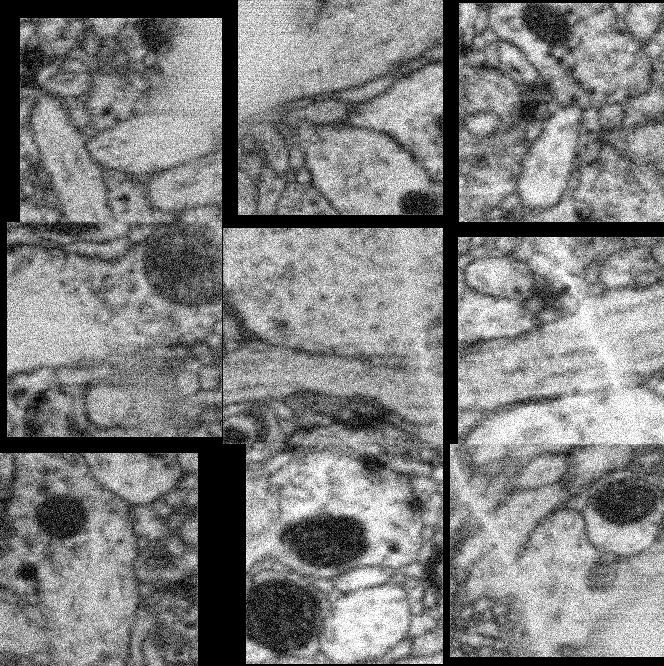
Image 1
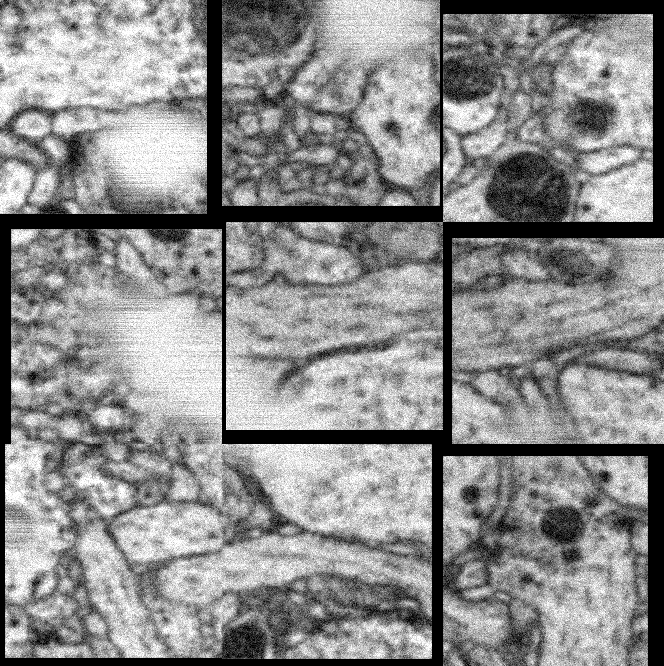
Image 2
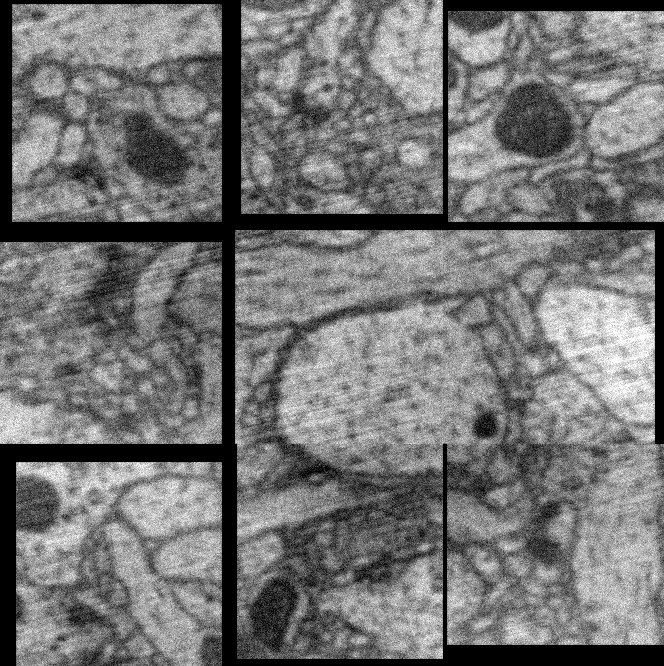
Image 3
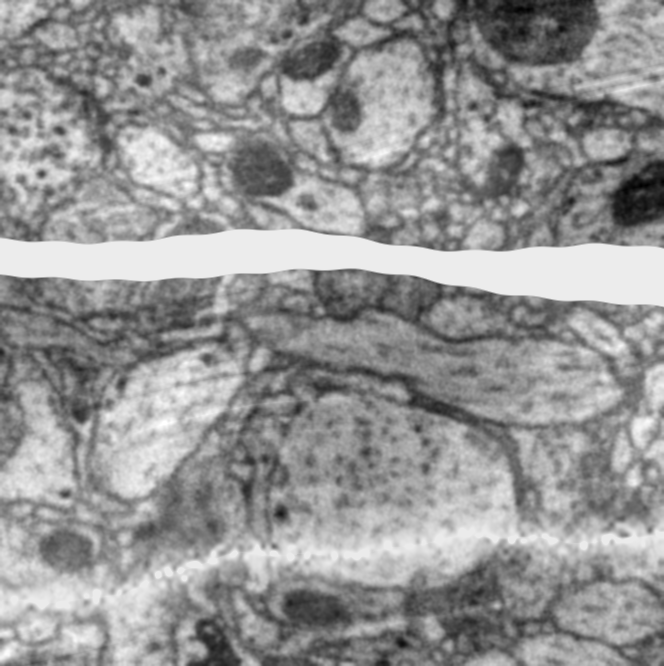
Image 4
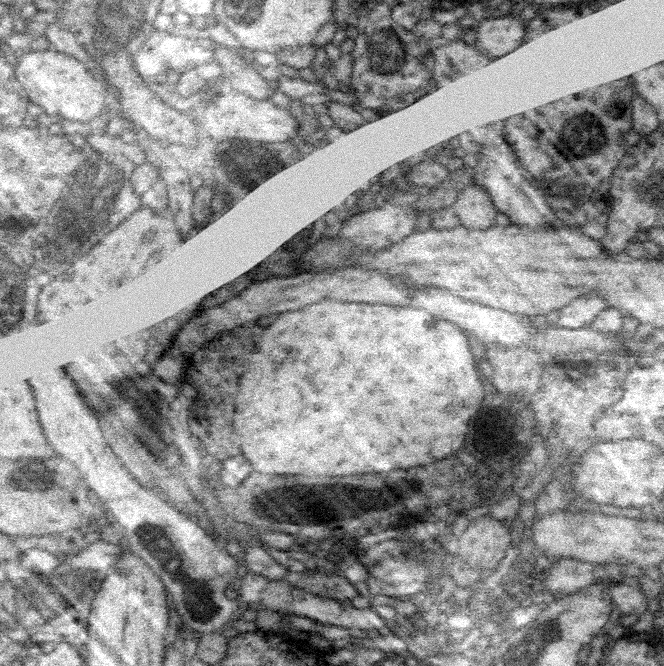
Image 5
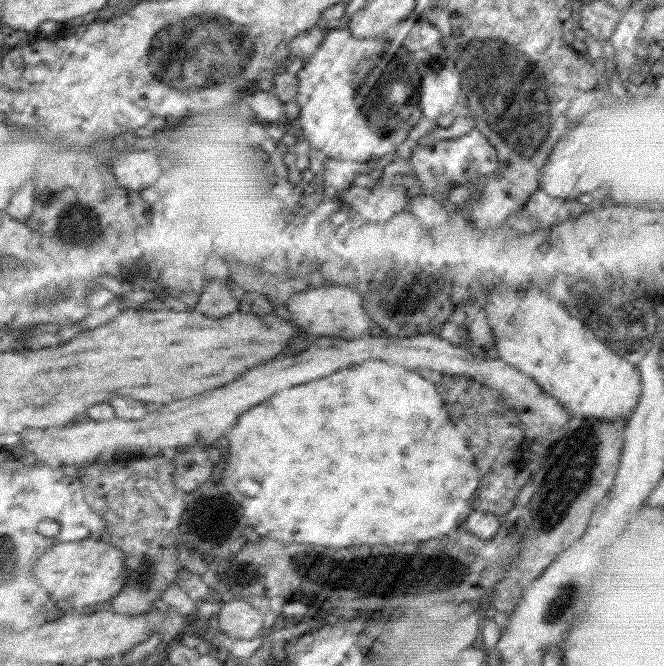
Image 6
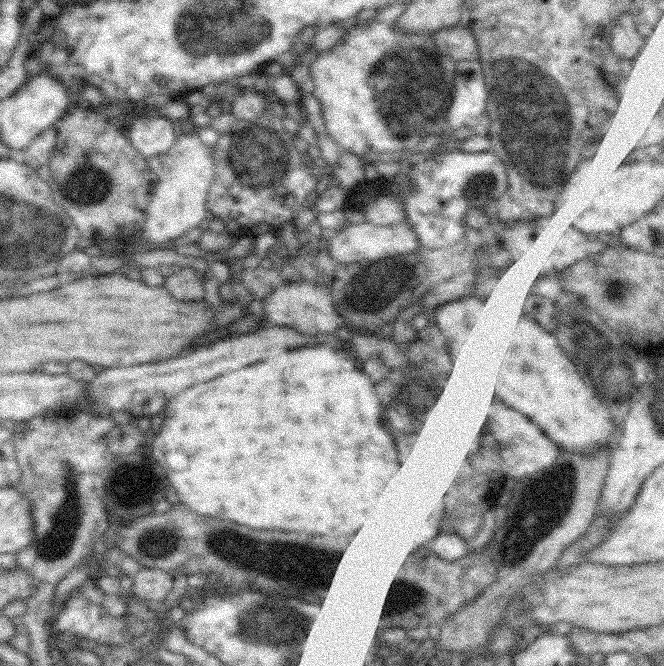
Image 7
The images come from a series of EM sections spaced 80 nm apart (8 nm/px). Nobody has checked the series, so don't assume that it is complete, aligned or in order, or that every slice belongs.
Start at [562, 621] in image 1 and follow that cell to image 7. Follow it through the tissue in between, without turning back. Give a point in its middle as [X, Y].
[385, 92]

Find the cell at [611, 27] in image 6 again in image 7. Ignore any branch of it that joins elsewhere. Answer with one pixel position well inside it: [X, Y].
[626, 42]

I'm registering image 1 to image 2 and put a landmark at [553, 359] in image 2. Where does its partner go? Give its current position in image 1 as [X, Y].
[276, 110]

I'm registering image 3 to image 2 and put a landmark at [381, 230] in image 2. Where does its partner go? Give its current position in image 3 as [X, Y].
[394, 176]

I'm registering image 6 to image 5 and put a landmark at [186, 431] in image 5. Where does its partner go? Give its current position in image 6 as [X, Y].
[529, 484]

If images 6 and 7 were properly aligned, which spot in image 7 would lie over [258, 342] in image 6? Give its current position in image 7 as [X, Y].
[222, 324]

